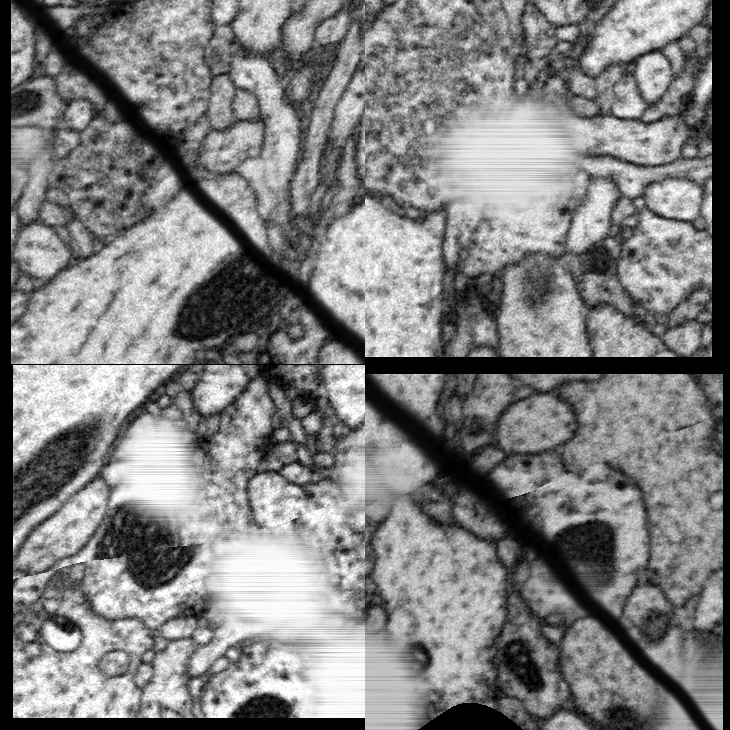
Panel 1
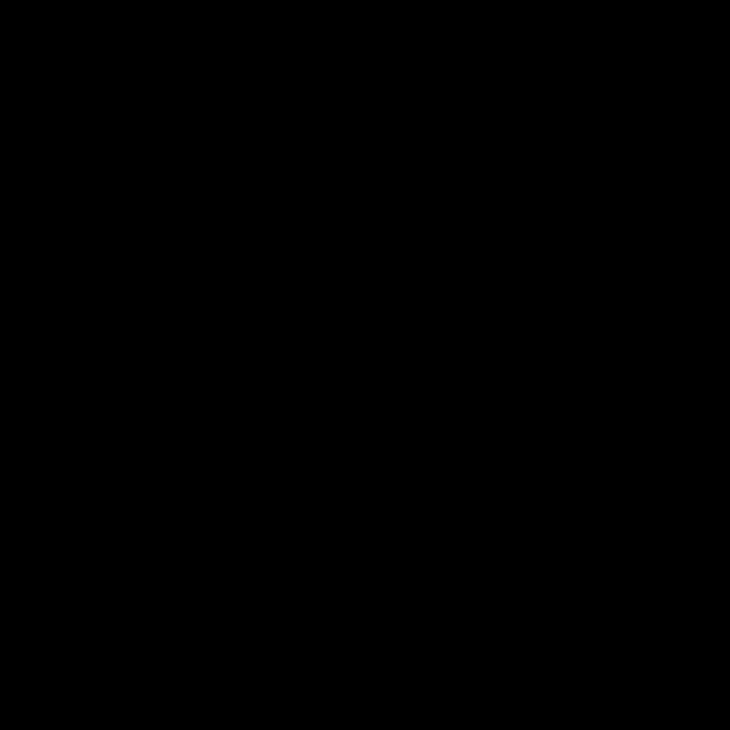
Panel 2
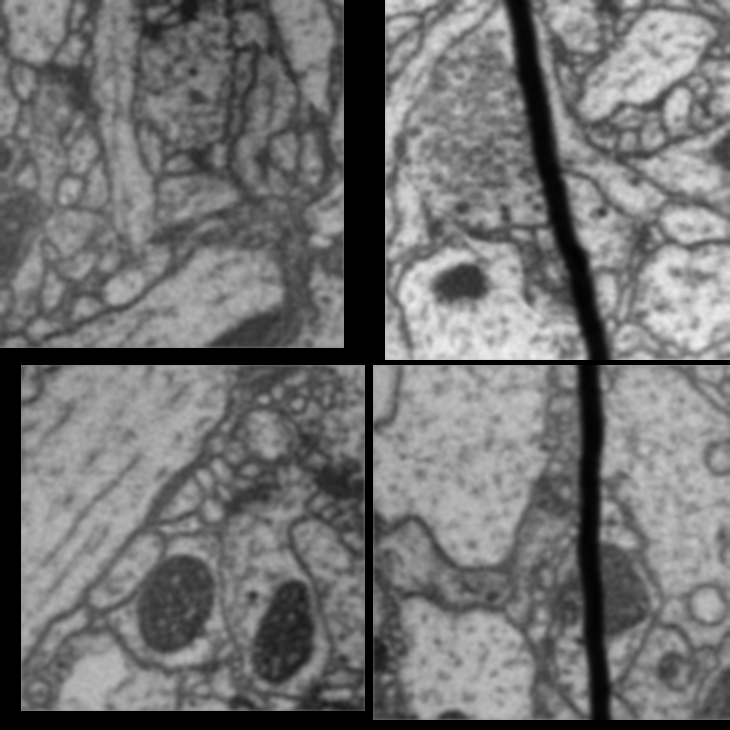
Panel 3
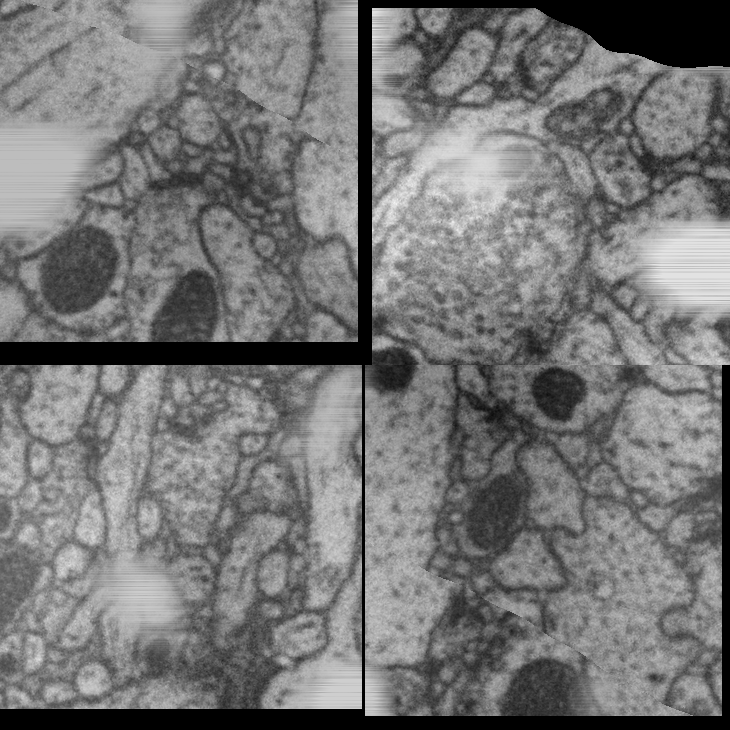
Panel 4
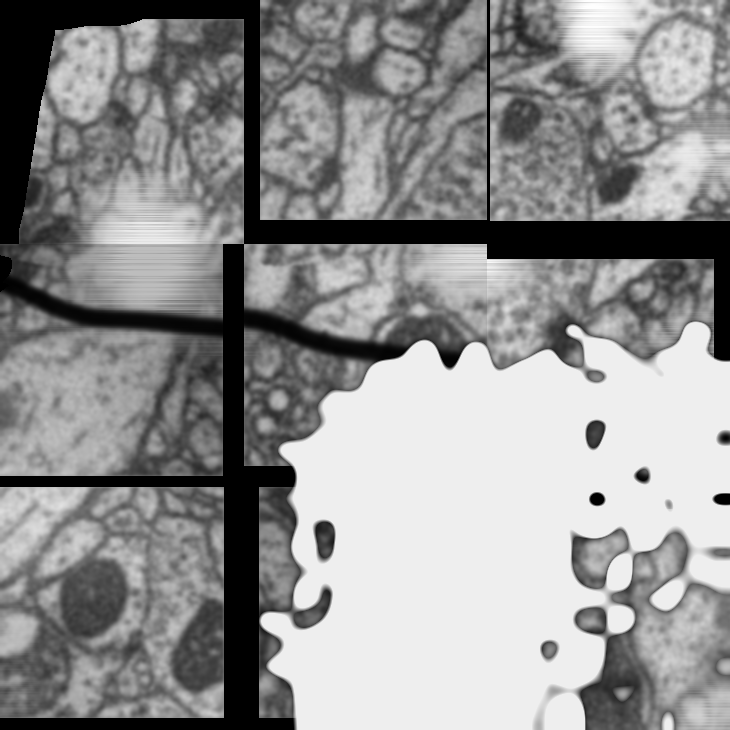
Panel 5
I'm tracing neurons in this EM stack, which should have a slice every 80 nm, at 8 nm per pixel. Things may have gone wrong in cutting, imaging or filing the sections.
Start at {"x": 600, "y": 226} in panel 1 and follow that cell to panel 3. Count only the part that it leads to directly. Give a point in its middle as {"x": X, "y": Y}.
{"x": 603, "y": 297}

